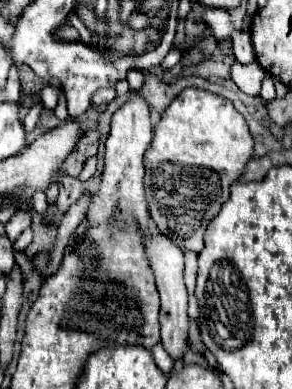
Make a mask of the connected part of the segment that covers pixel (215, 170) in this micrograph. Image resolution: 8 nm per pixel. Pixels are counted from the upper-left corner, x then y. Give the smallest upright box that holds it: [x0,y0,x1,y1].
[145,88,253,254]

